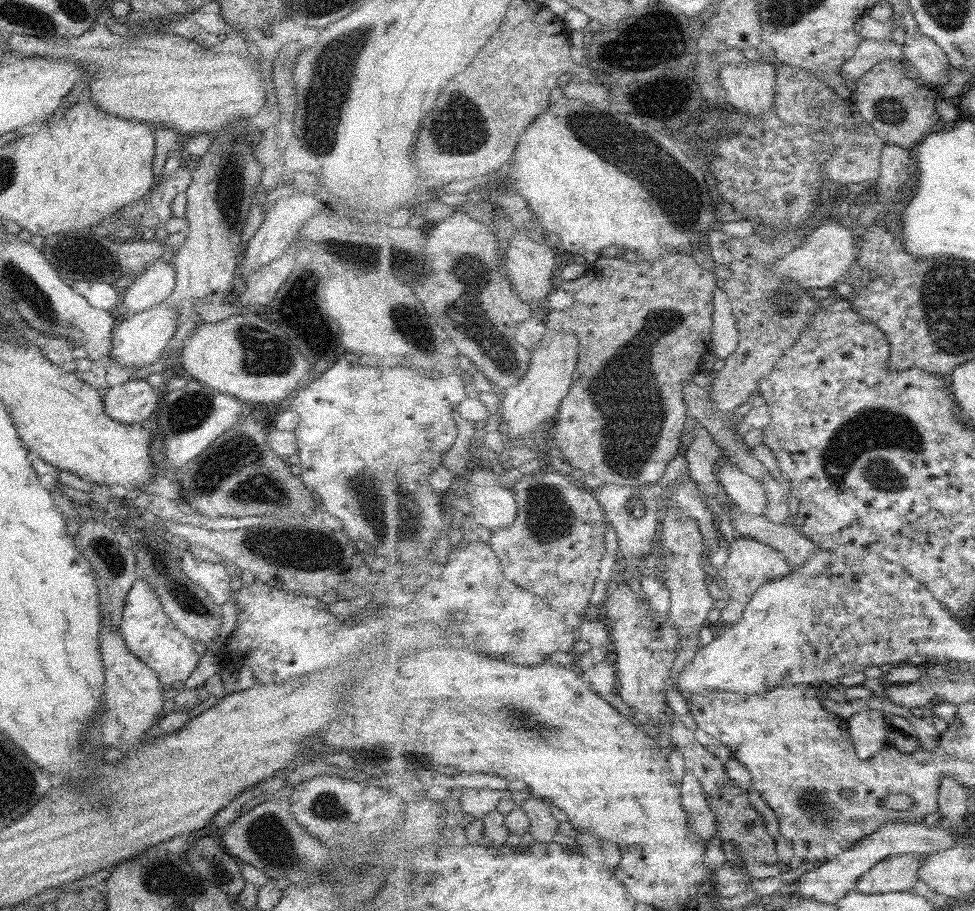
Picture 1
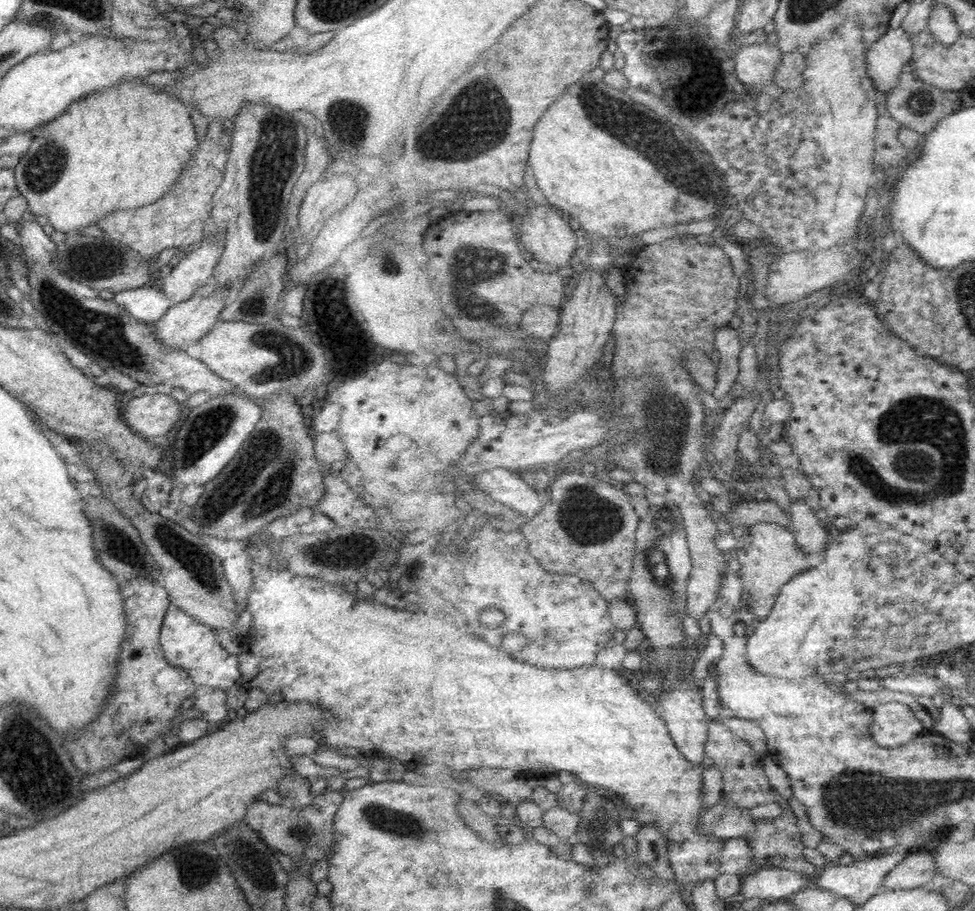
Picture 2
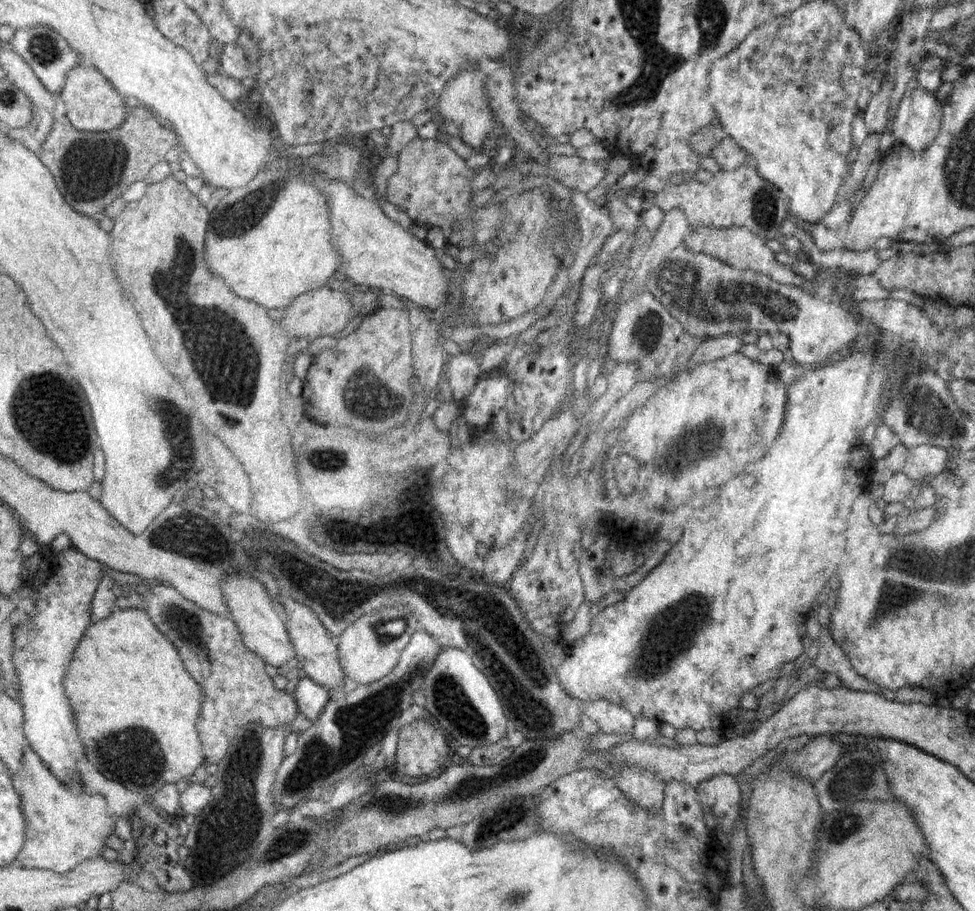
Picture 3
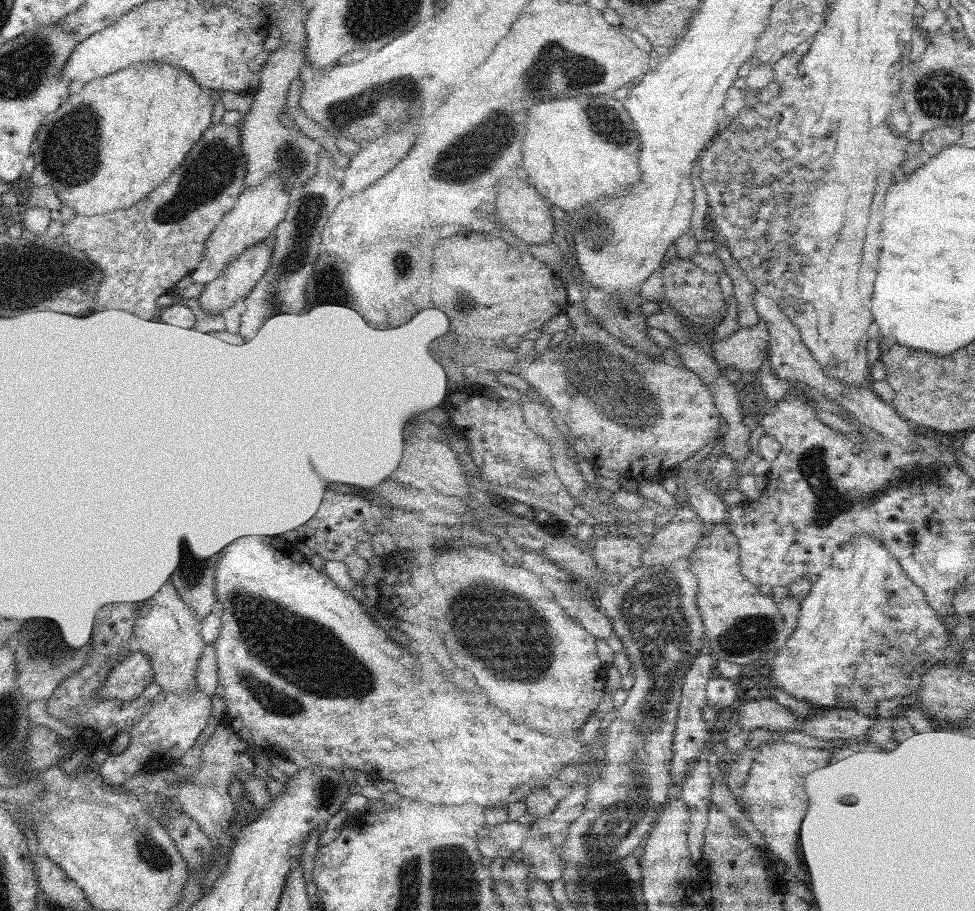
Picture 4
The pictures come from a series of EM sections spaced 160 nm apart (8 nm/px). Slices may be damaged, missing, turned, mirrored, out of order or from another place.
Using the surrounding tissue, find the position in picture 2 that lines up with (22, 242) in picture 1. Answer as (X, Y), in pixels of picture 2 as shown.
(52, 250)

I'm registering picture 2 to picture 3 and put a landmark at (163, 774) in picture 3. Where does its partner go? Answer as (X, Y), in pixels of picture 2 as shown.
(42, 185)

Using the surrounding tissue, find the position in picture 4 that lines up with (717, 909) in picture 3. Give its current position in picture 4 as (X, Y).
(60, 766)

